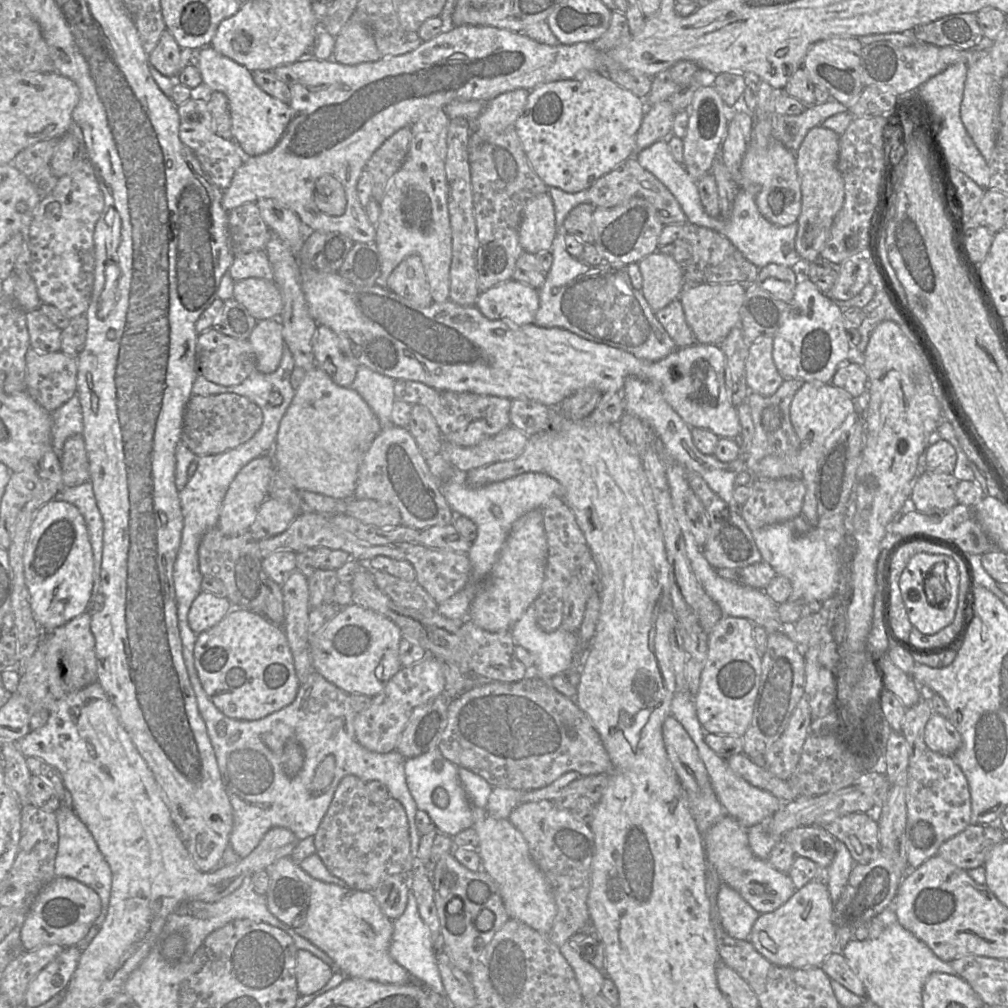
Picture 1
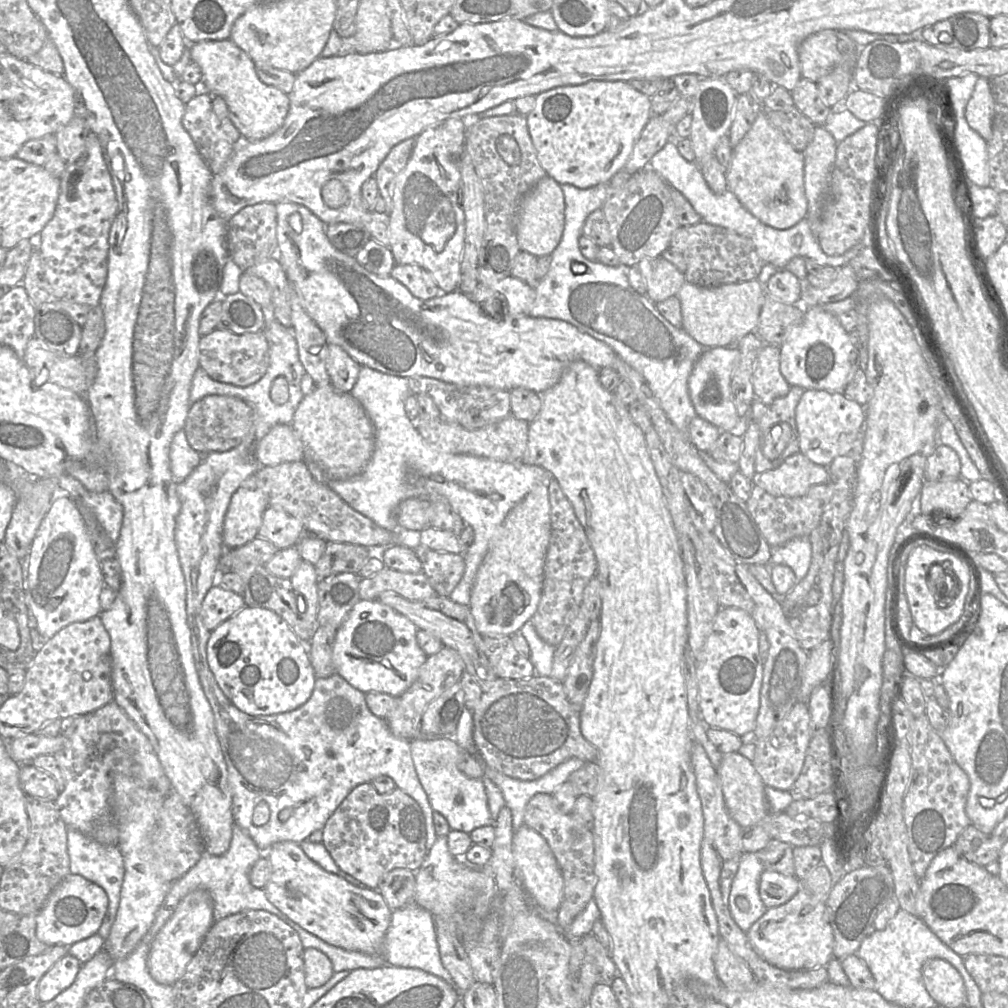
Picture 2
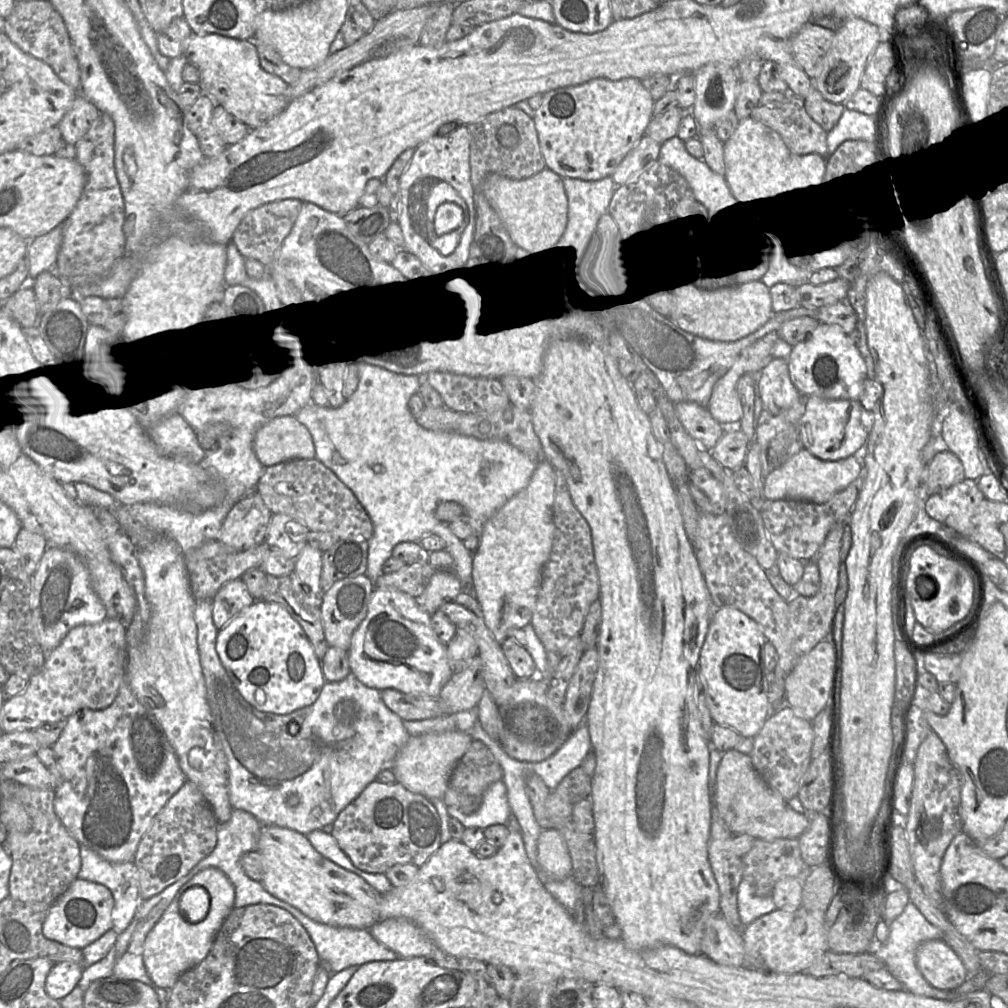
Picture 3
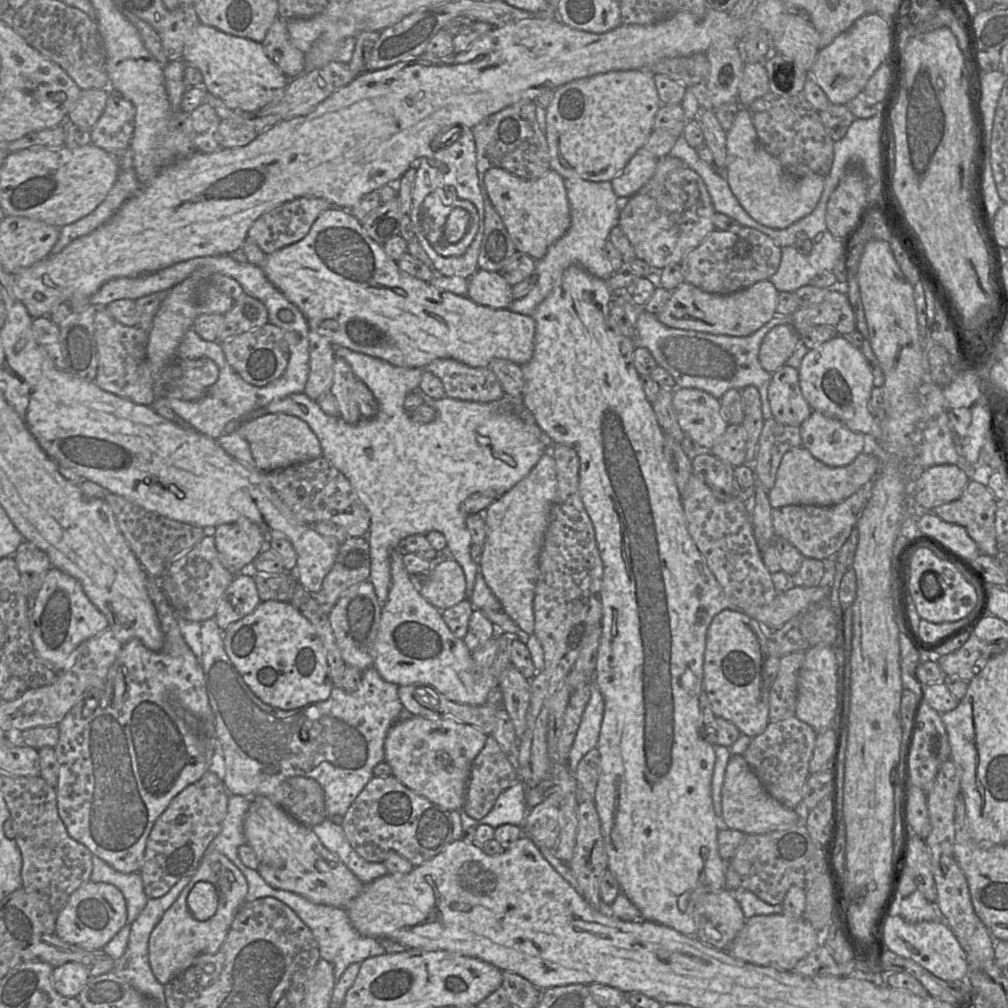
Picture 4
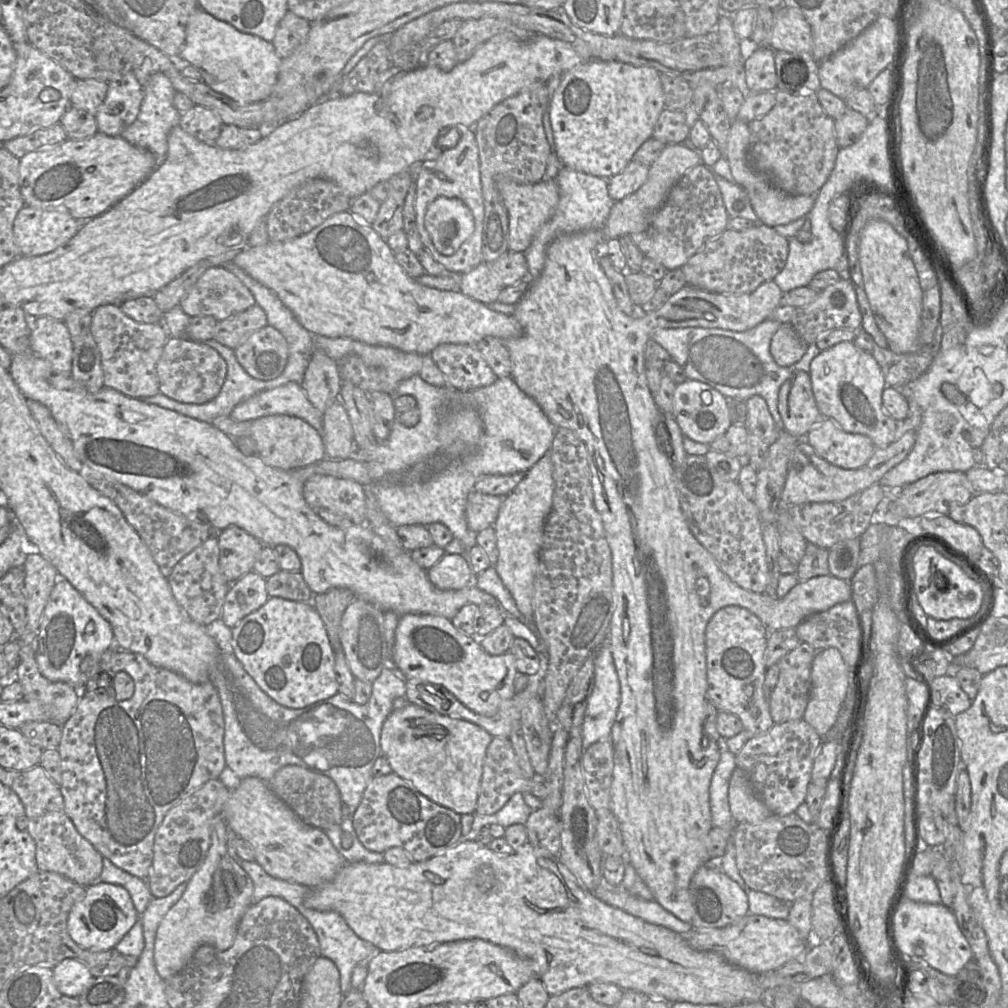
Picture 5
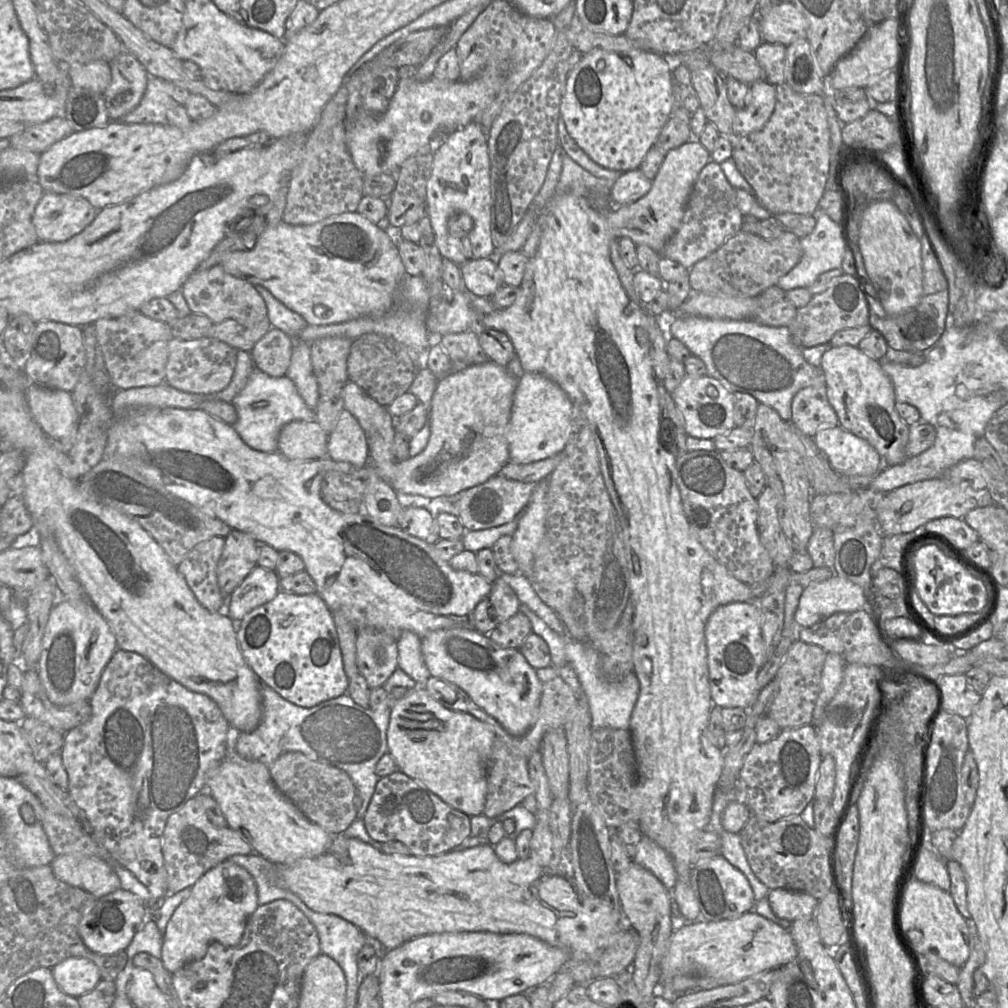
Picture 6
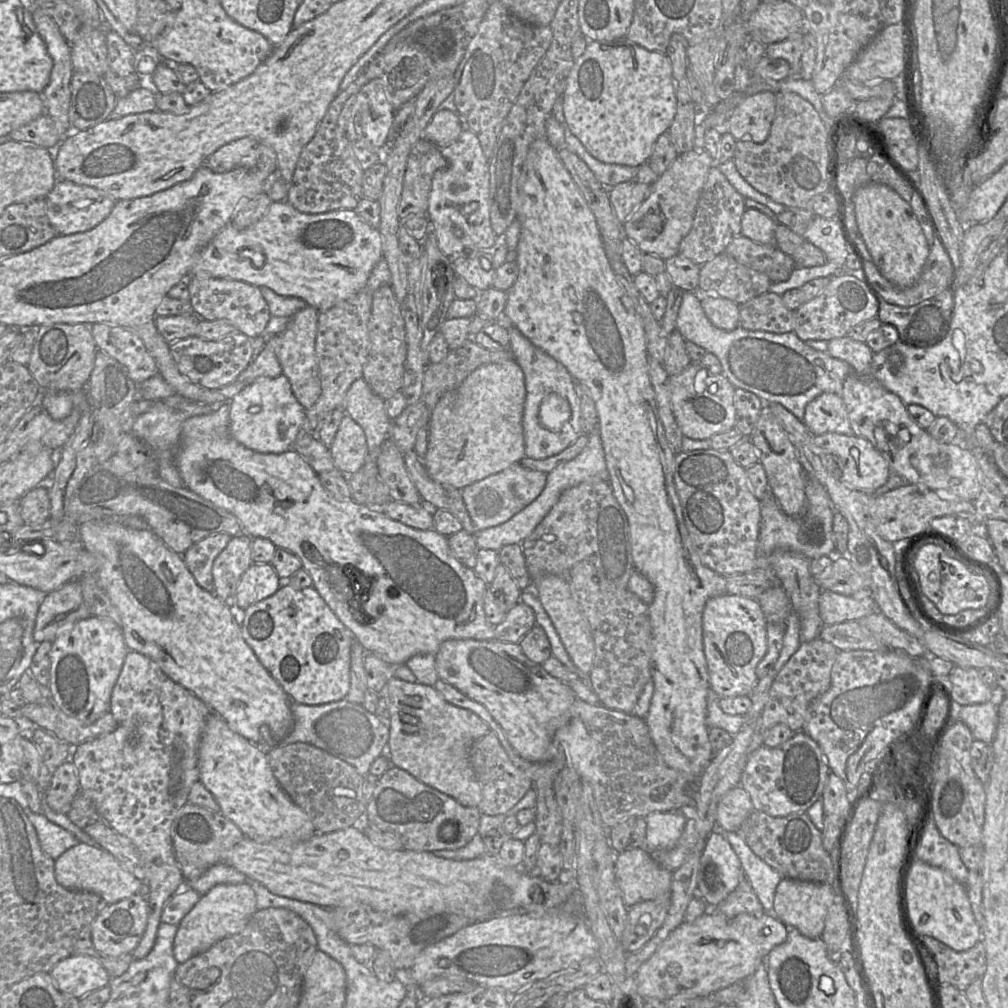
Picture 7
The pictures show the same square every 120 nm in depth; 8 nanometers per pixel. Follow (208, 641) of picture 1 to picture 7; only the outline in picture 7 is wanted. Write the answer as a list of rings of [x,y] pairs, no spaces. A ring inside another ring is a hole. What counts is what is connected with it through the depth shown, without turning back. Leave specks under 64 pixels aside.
[[[284,583],[274,595],[245,610],[241,631],[260,663],[292,702],[323,705],[346,699],[354,637],[313,585],[299,589]]]

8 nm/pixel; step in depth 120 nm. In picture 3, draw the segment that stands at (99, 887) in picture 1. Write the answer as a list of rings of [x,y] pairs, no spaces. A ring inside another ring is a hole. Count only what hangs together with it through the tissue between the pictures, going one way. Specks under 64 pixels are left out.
[[[80,845],[80,858],[81,868],[78,873],[78,878],[104,885],[111,891],[114,899],[111,930],[121,934],[130,925],[139,907],[139,904],[142,901],[138,873],[134,862],[110,862],[84,845]]]

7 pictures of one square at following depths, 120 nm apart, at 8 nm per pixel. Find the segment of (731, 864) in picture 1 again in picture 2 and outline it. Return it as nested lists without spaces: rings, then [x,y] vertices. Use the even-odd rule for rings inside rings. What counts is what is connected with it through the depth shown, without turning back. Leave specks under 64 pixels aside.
[[[764,869],[759,880],[759,895],[767,908],[780,906],[789,901],[801,888],[794,875],[785,875]]]

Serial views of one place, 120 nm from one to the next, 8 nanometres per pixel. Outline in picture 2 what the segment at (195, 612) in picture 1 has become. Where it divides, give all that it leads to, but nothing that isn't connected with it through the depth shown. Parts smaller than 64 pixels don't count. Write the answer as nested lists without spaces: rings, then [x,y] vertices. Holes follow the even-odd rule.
[[[213,586],[202,602],[200,615],[204,626],[212,631],[244,607],[242,595]]]

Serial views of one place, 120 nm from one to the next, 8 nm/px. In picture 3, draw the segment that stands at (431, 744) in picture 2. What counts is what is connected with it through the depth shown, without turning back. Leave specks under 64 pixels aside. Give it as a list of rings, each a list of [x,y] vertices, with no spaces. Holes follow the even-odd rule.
[[[503,781],[494,782],[483,794],[480,808],[472,814],[465,814],[454,806],[447,806],[449,815],[466,828],[482,828],[494,824],[507,824],[512,817],[507,788]]]

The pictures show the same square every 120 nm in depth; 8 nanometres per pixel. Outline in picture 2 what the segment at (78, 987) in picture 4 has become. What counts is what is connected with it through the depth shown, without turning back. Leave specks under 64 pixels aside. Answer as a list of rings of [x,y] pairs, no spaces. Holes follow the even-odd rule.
[[[70,954],[64,955],[39,981],[37,988],[39,1001],[42,1004],[47,1003],[71,986],[80,967],[81,963],[77,958]]]

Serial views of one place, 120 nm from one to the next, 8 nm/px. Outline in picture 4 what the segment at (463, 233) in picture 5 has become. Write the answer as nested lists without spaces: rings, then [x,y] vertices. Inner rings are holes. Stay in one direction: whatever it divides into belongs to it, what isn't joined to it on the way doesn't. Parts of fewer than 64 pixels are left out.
[[[449,188],[436,189],[424,199],[418,214],[422,234],[433,250],[442,257],[460,256],[472,243],[478,229],[478,213],[468,200],[457,197]],[[454,208],[463,208],[470,215],[470,228],[456,243],[449,244],[443,238],[443,229],[449,213]]]

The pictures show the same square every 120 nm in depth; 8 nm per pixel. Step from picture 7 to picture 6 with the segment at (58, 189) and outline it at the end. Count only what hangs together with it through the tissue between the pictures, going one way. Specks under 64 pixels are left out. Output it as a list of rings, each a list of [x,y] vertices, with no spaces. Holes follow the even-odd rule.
[[[44,192],[35,207],[32,224],[40,242],[59,243],[82,232],[97,213],[85,198]]]

